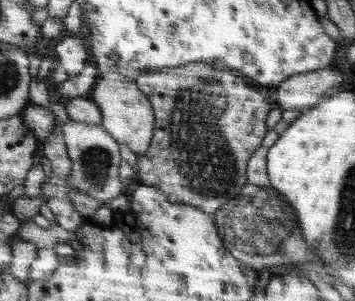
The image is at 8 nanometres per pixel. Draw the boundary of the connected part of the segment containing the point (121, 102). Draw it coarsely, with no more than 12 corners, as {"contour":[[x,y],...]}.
{"contour":[[100,74],[102,127],[135,155],[152,142],[153,109],[133,78]]}

